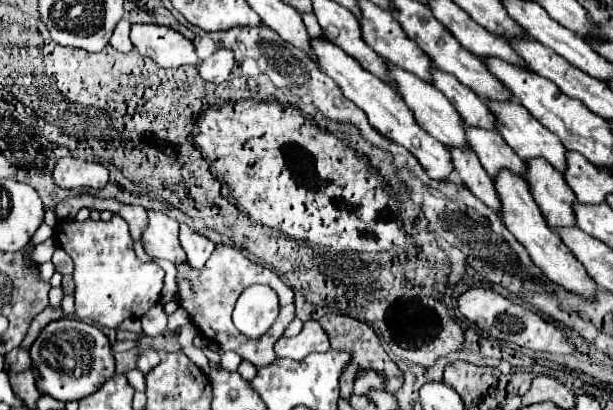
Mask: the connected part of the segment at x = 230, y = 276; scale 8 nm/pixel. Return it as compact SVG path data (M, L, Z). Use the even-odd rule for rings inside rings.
M217 244L207 264L203 266L203 270L193 268L189 262L175 264L175 268L177 268L177 286L179 286L179 306L187 310L191 322L203 332L205 338L209 338L211 342L217 342L223 352L225 350L237 352L243 360L253 362L257 369L271 364L276 359L274 344L283 335L291 320L295 318L295 305L293 290L287 284L283 284L281 278L271 268L253 262L239 248L231 244ZM257 282L267 282L277 292L280 313L265 336L251 340L245 334L237 332L237 328L231 322L231 312L241 292L247 286L253 286Z

